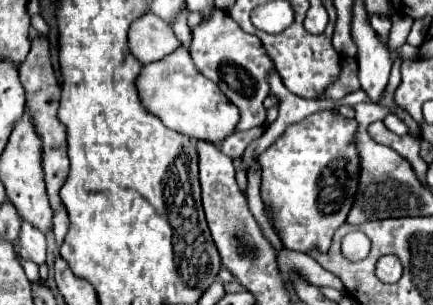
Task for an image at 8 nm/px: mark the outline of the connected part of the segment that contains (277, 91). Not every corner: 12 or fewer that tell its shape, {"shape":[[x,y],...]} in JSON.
{"shape":[[269,73],[271,93],[279,99],[279,117],[245,149],[255,161],[285,131],[287,125],[331,107],[327,101],[295,97],[279,73]]}

